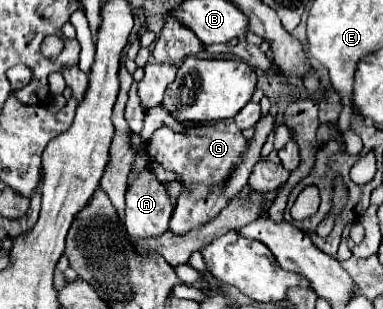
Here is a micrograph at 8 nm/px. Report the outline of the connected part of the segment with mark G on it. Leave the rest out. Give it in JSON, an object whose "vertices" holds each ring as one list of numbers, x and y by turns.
{"vertices":[[232,118,220,120,216,124,186,126,184,132,176,132,170,126,160,126,148,140,146,154,164,170,178,174,182,182,222,186,222,182,230,178,230,172,234,172,234,166,242,162,242,154,246,154,246,138,236,128]]}

